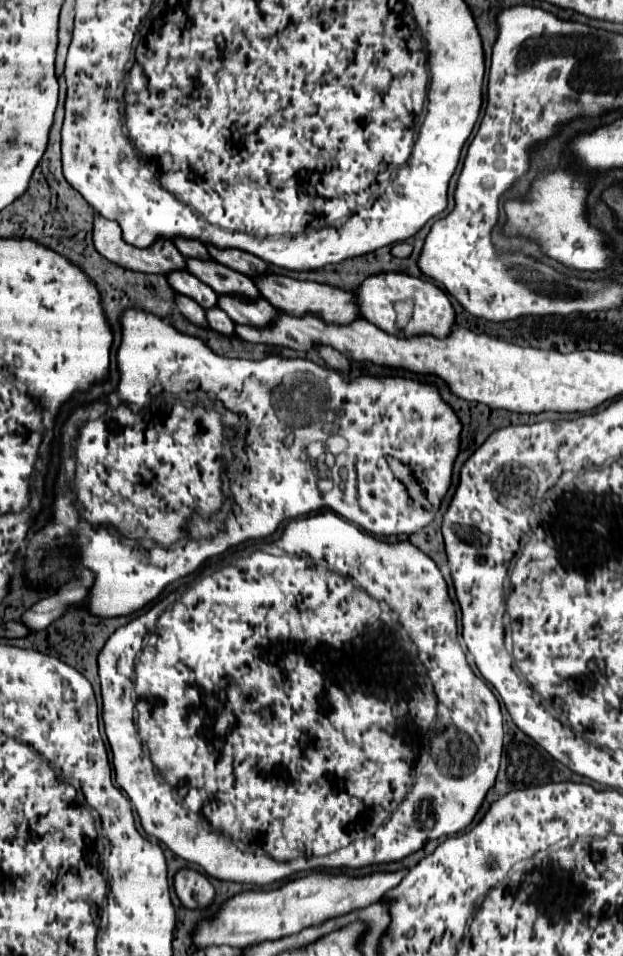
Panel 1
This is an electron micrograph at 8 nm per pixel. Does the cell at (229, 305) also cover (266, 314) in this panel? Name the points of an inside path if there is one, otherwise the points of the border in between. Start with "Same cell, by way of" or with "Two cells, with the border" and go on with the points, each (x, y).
Same cell, by way of (265, 316)

